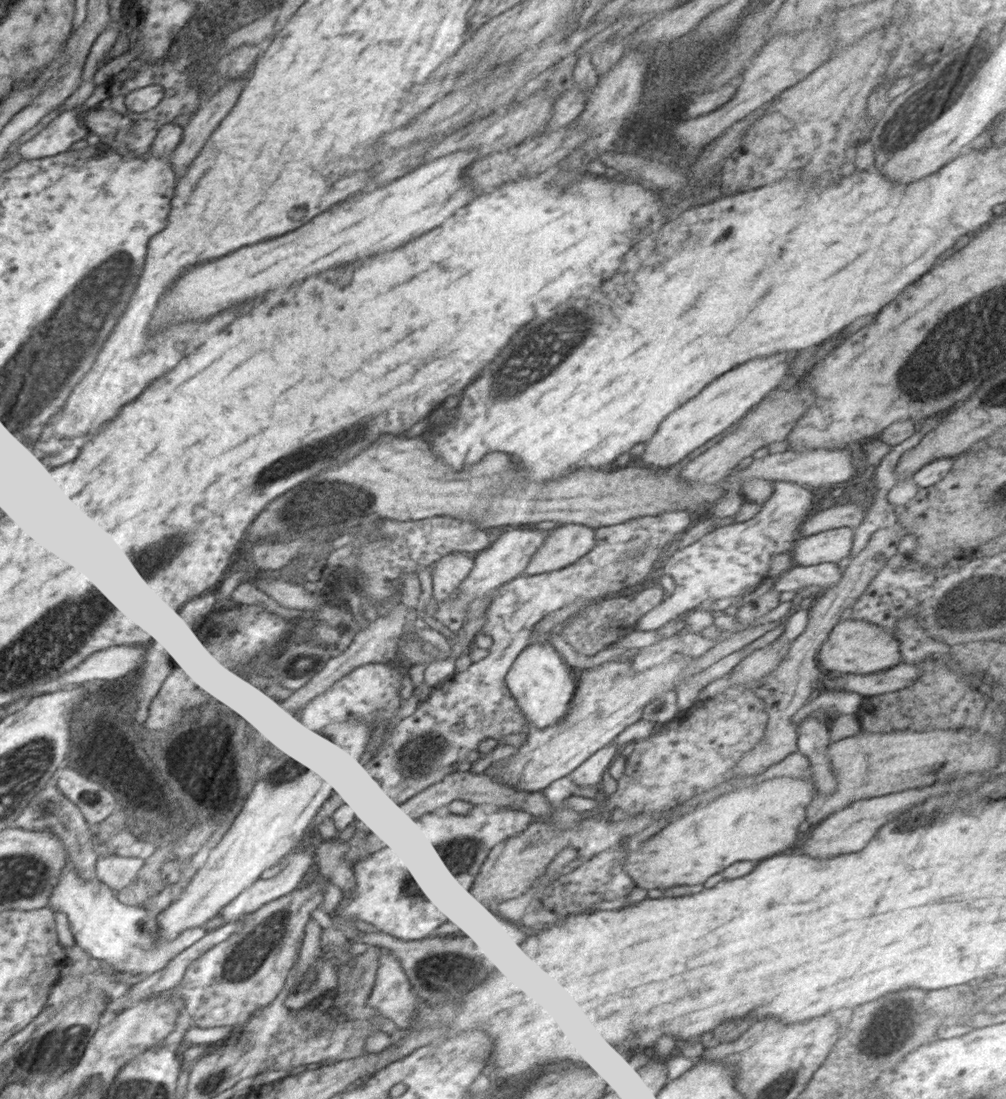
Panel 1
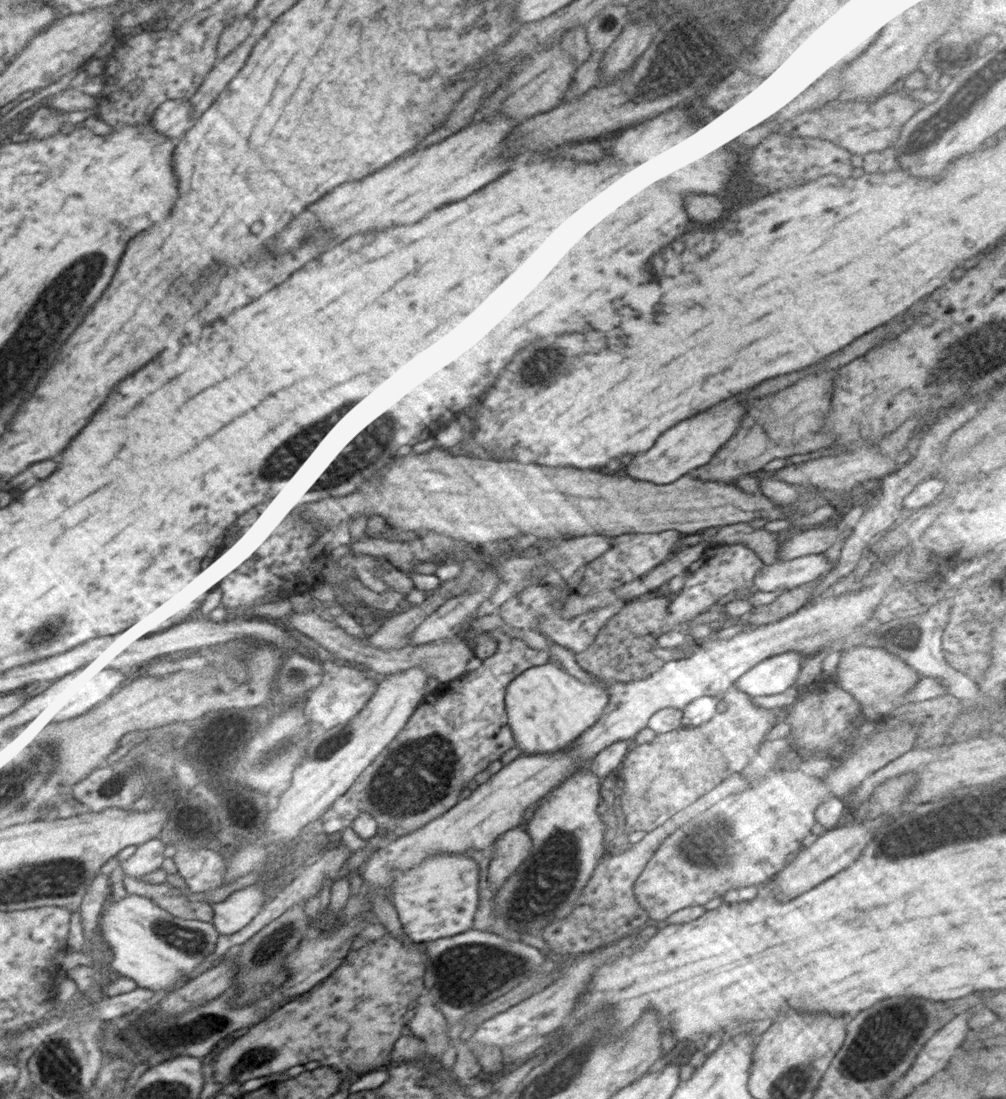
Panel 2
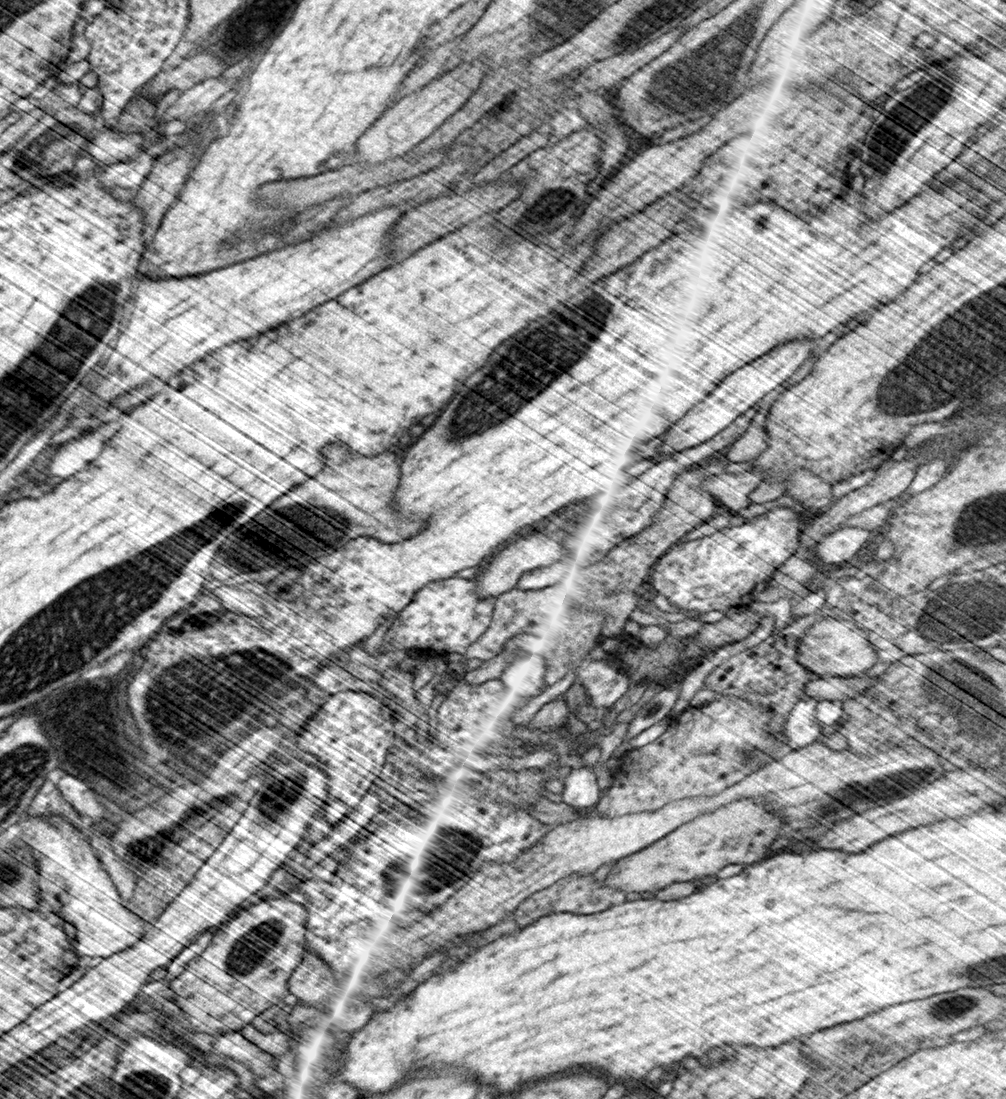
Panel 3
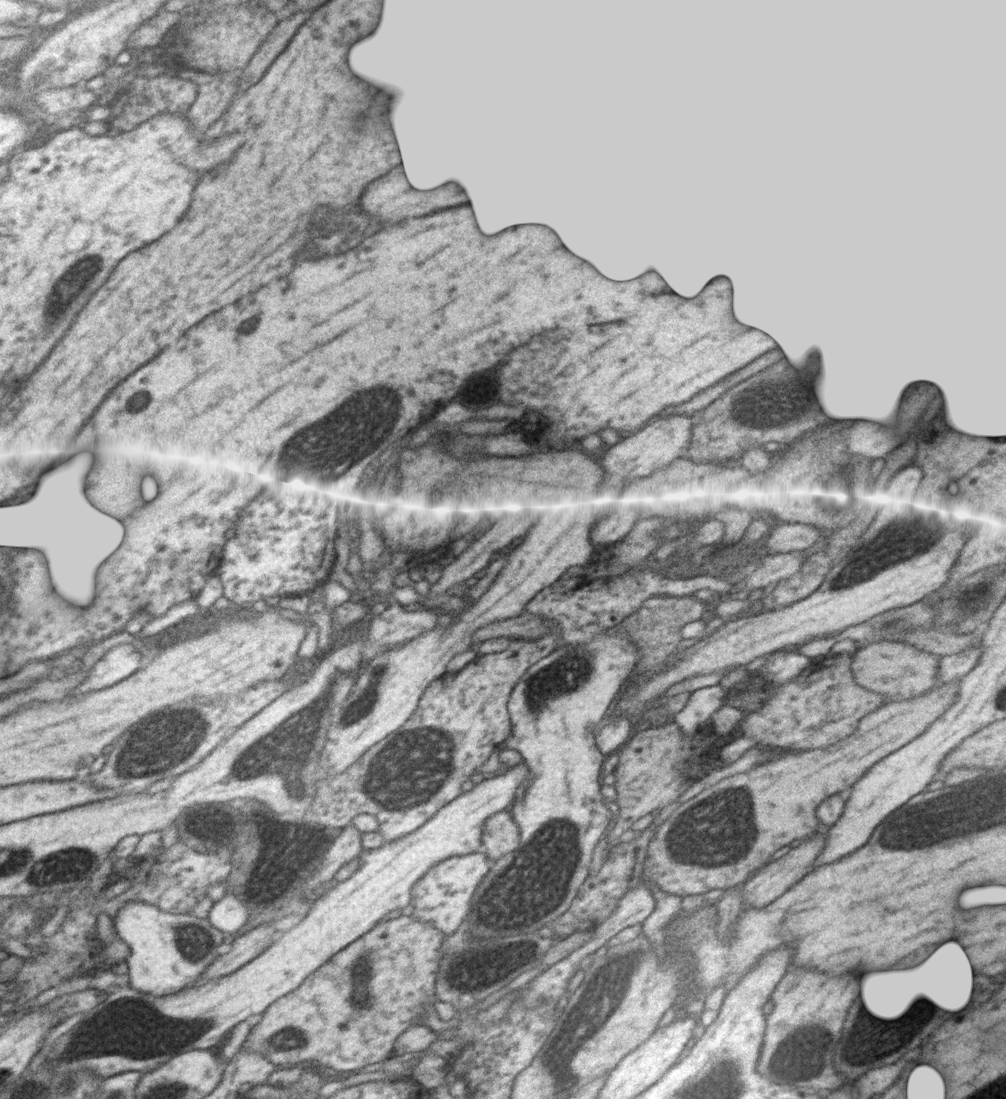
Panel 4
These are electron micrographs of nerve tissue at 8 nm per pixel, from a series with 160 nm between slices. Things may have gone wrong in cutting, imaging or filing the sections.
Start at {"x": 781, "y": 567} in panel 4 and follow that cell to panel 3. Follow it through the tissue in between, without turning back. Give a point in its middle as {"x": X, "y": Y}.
{"x": 844, "y": 545}

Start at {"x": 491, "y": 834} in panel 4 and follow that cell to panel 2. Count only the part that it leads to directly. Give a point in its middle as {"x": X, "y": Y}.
{"x": 514, "y": 847}

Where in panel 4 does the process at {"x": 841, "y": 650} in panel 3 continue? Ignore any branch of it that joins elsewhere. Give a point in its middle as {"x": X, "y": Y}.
{"x": 898, "y": 672}

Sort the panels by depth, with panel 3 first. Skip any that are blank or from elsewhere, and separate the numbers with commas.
3, 1, 2, 4

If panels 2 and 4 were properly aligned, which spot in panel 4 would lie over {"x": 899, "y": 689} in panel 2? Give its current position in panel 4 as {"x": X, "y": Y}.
{"x": 898, "y": 681}

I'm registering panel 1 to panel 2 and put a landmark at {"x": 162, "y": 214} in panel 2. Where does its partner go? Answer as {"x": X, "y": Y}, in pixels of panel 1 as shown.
{"x": 182, "y": 214}

